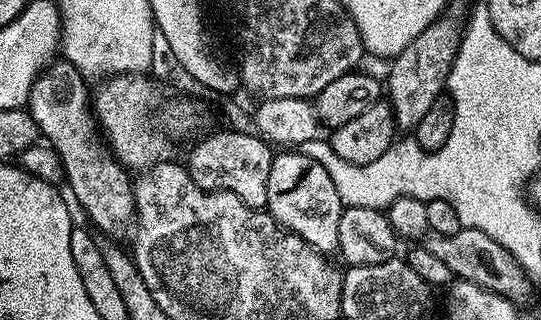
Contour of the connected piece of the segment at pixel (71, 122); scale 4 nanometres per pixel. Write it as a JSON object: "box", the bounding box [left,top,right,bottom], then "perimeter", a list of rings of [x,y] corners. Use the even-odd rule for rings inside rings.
{"box":[27,58,137,242],"perimeter":[[[64,58],[58,59],[31,86],[27,111],[37,123],[38,133],[61,159],[64,179],[69,182],[78,206],[105,238],[121,242],[134,231],[137,218],[131,176],[99,139],[99,125],[91,111],[91,88],[85,84],[86,77],[78,68]]]}

